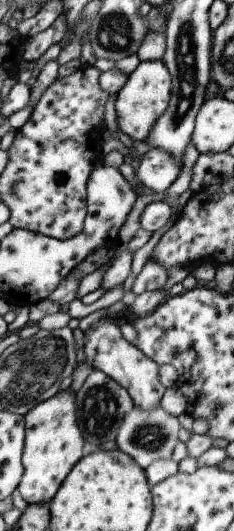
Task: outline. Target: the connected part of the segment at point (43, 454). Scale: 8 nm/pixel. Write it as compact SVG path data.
M70 388L61 390L48 400L37 404L24 416L24 474L16 490L28 505L50 504L69 472L73 470L73 466L83 457L85 442L75 418L75 396Z

